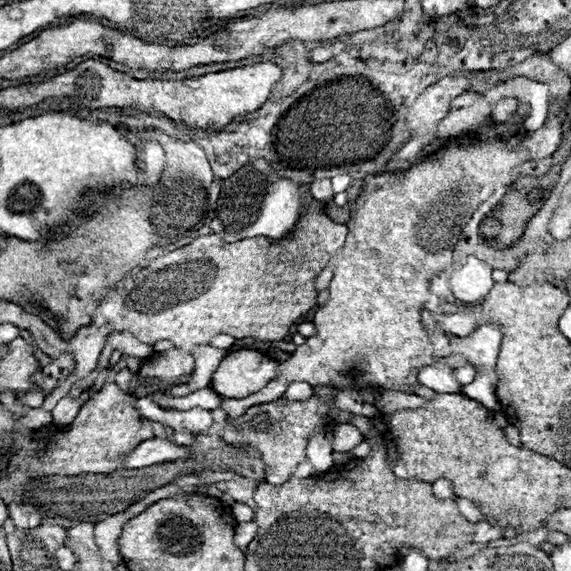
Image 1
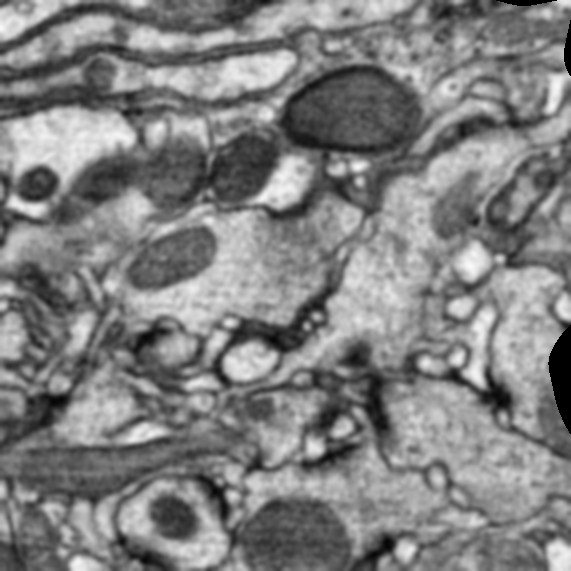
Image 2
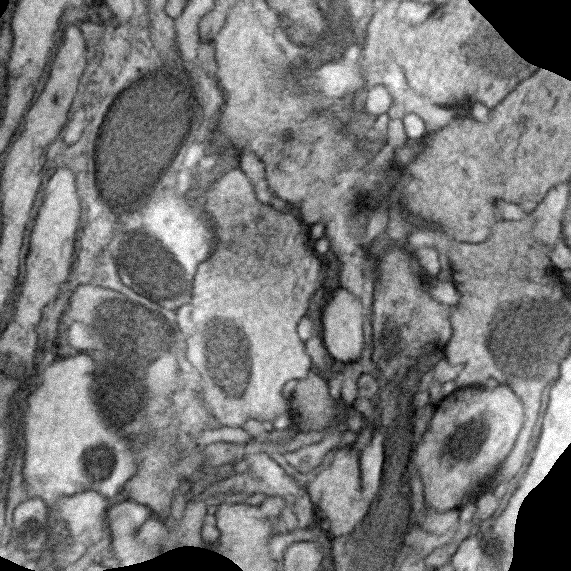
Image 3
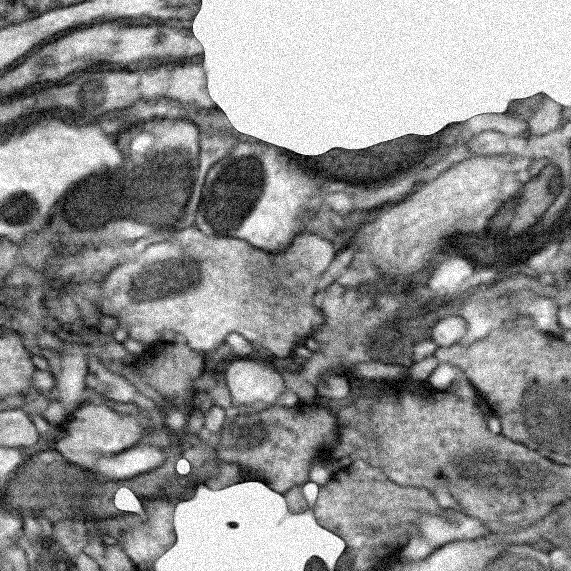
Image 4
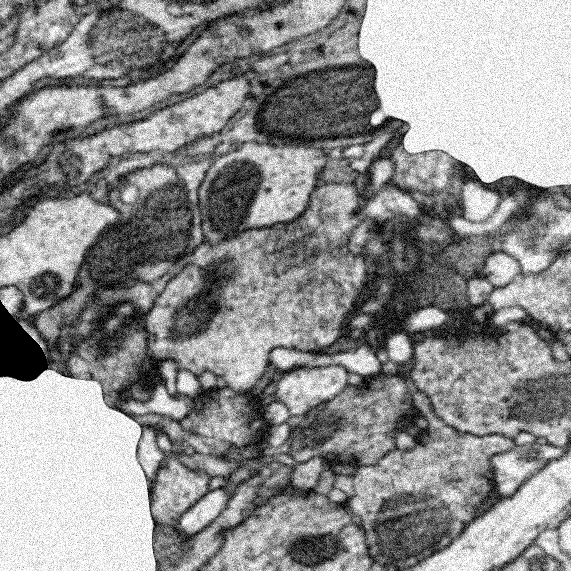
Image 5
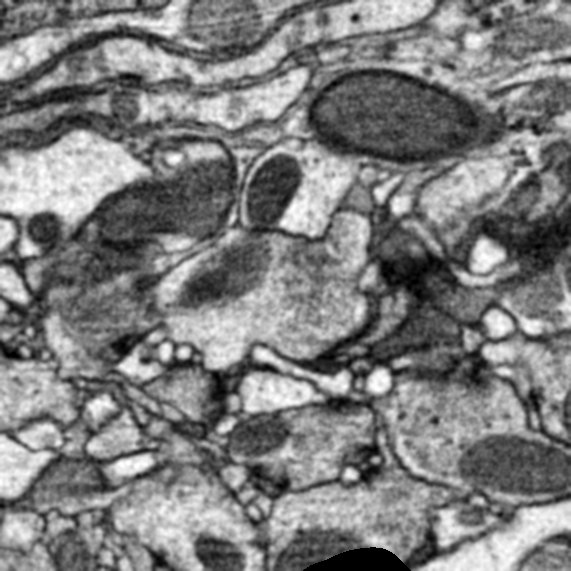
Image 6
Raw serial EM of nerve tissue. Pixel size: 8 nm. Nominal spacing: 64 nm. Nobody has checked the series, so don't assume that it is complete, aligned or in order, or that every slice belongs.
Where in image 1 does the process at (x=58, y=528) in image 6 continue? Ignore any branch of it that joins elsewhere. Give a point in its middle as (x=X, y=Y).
(x=28, y=516)

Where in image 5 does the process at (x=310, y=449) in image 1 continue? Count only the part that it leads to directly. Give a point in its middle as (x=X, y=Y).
(x=406, y=443)

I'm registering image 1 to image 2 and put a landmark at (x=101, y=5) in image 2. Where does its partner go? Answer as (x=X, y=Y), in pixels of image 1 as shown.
(x=90, y=13)

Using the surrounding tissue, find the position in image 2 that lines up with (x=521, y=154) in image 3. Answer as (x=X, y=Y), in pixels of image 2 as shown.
(x=492, y=471)

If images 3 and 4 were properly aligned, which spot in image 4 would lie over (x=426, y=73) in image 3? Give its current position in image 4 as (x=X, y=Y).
(x=494, y=356)

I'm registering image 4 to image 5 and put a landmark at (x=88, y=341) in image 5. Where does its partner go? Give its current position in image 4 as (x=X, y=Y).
(x=38, y=279)

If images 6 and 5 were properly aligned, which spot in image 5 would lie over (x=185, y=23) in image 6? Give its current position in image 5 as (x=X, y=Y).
(x=92, y=52)

